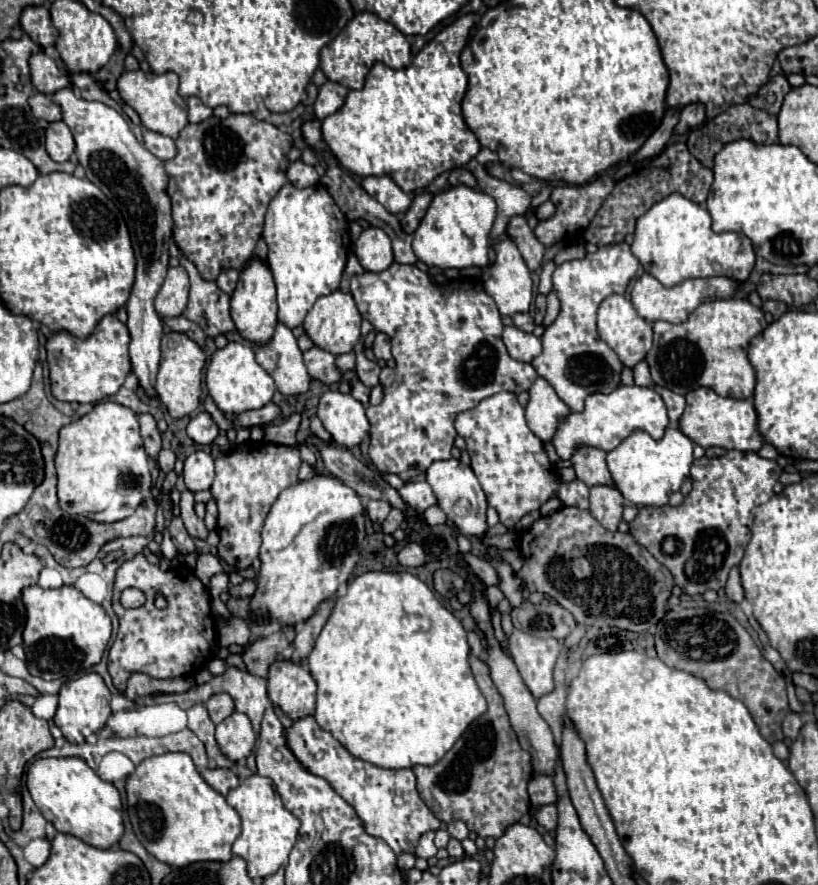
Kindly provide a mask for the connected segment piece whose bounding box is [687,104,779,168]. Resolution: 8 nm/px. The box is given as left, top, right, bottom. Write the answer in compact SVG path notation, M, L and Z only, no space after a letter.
M737 104L731 106L727 112L719 114L717 118L713 118L711 122L695 128L689 132L687 136L687 148L689 152L705 166L705 168L713 168L713 158L715 154L729 142L745 138L745 140L753 140L757 144L775 144L777 142L777 120L773 116L769 116L763 110L757 110L749 104Z

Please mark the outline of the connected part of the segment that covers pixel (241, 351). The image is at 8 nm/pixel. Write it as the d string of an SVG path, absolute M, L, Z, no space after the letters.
M229 342L225 348L215 350L211 362L205 372L205 384L209 394L213 396L217 408L227 414L235 416L245 410L261 408L271 402L275 394L273 378L255 362L255 352L251 346L243 346L241 342Z

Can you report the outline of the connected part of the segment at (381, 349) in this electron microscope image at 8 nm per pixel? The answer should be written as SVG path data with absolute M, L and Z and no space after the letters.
M377 334L375 342L373 342L373 354L377 360L391 360L391 346L389 346L389 338L385 334Z

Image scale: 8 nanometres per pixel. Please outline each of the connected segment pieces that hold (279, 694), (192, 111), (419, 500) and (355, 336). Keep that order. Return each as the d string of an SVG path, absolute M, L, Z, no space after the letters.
M291 660L273 662L267 676L267 696L291 720L315 712L317 684L305 666Z
M187 98L187 118L189 122L203 122L213 114L209 106L205 106L199 98Z
M407 482L399 488L399 494L417 512L425 512L429 506L437 504L435 494L427 482Z
M339 290L327 294L327 296L321 296L315 302L315 306L309 310L303 326L305 326L307 336L313 340L313 344L317 348L327 350L327 352L331 352L335 356L351 352L355 348L355 344L359 342L359 338L361 338L361 330L359 330L361 314L359 314L359 310L357 310L357 306L353 302L353 296L343 294Z

